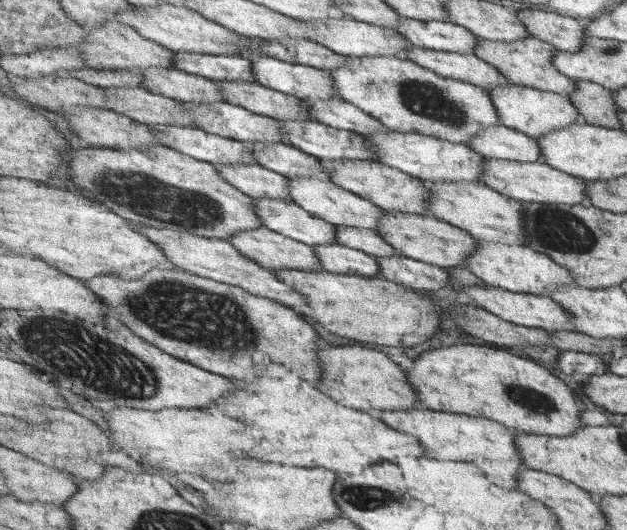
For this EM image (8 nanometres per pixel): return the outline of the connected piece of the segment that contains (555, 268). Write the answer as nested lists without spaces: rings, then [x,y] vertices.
[[[479,242],[477,251],[467,259],[466,266],[472,274],[486,284],[514,293],[530,293],[540,296],[557,287],[572,286],[575,283],[568,268],[550,259],[549,255],[522,245]]]

